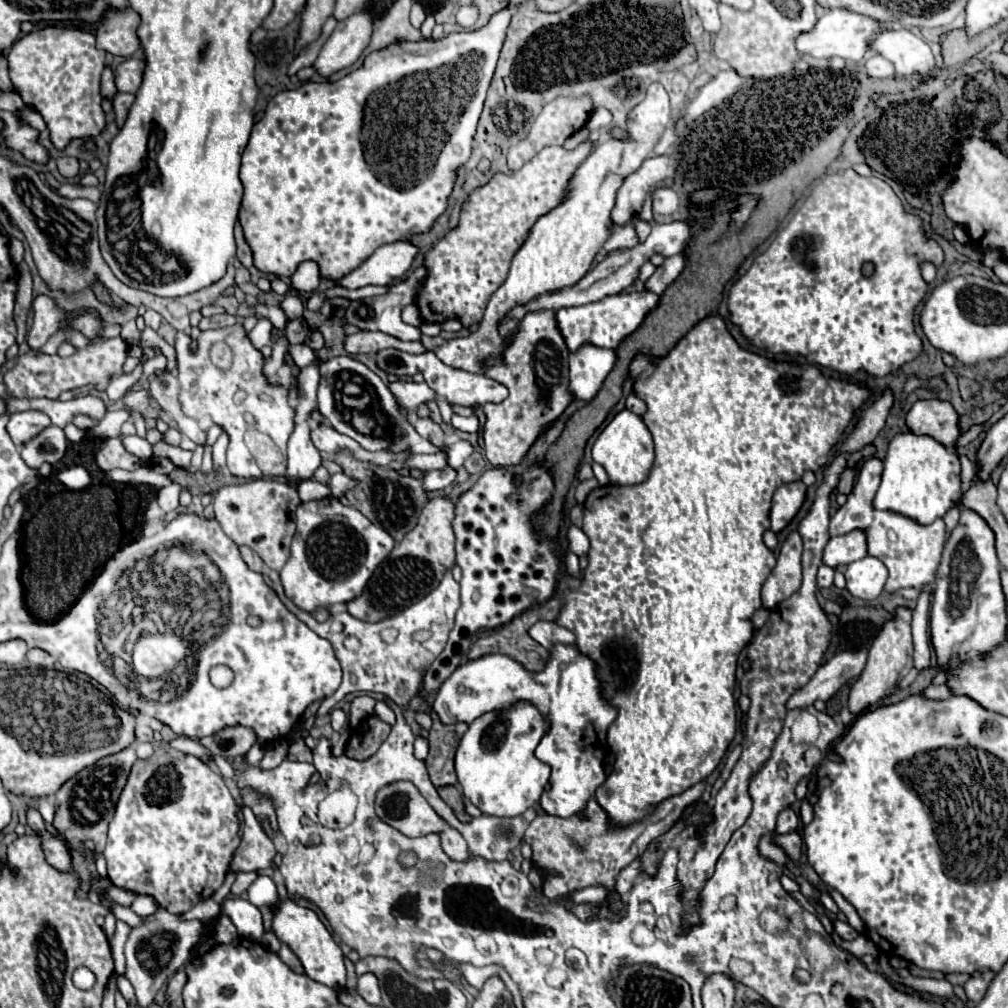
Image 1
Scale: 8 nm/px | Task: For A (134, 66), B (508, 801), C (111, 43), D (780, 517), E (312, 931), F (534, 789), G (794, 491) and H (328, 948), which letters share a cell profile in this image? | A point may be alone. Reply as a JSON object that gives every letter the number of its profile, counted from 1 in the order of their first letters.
{"A":1,"B":2,"C":3,"D":4,"E":5,"F":2,"G":4,"H":5}

